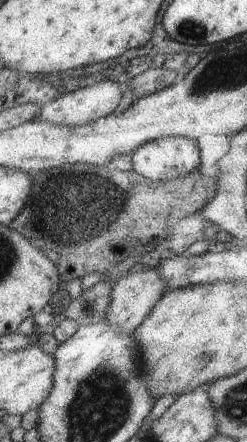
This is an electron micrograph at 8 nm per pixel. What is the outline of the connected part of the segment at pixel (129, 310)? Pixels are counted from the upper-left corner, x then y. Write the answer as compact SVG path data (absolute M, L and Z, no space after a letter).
M156 267L145 272L131 271L112 288L111 304L104 321L125 332L134 332L139 328L155 304L170 290Z

